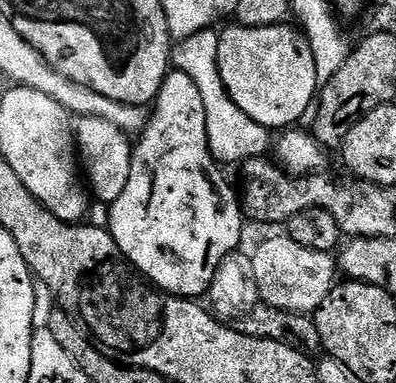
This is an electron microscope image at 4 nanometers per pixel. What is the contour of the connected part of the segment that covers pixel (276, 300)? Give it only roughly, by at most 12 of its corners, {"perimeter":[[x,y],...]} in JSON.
{"perimeter":[[270,237],[252,253],[261,304],[313,314],[334,253]]}

